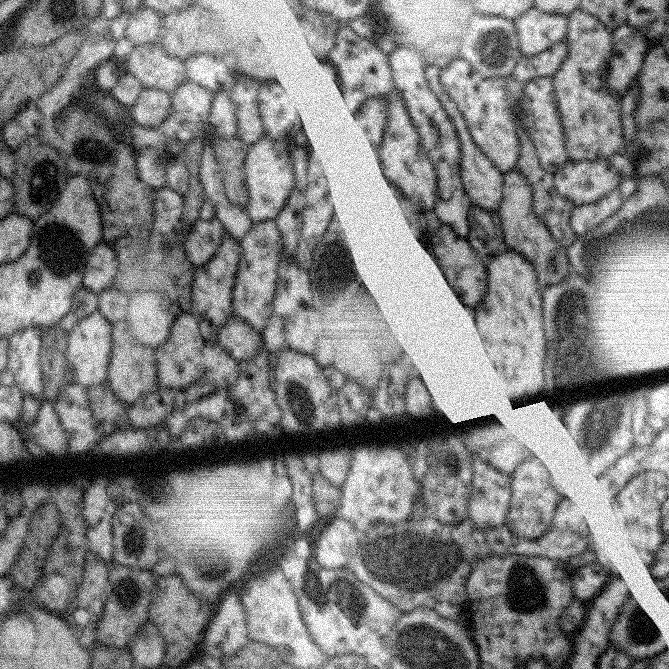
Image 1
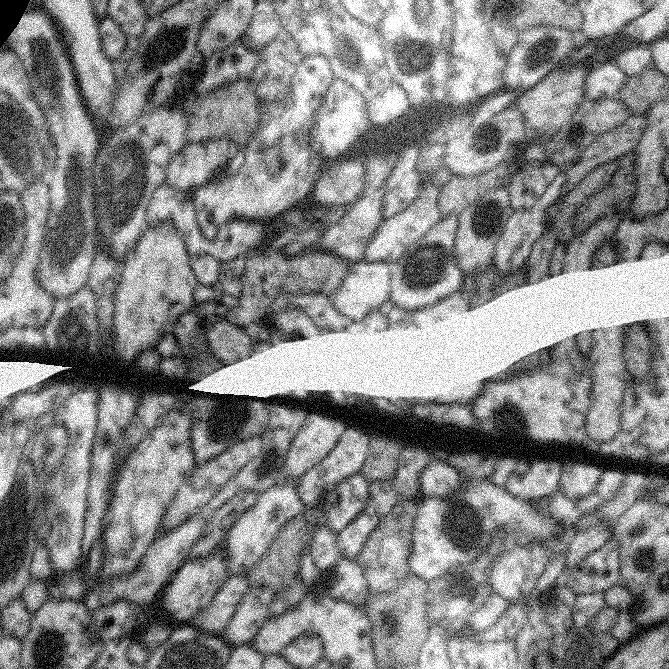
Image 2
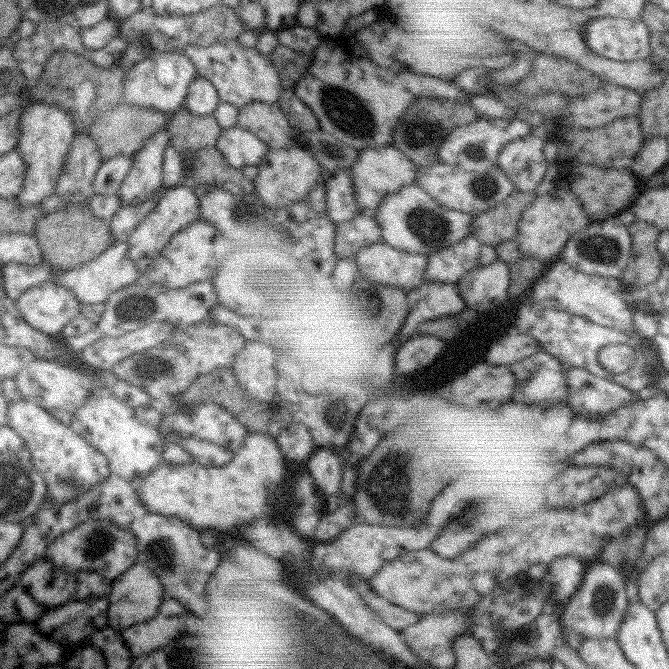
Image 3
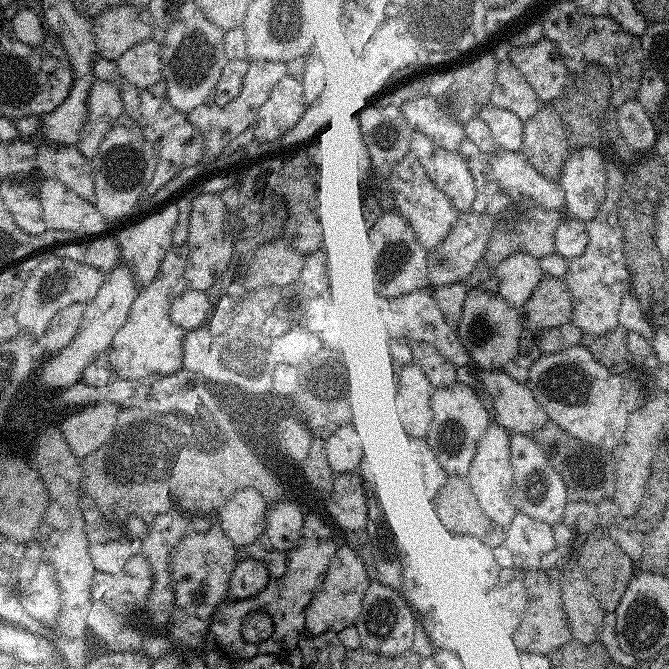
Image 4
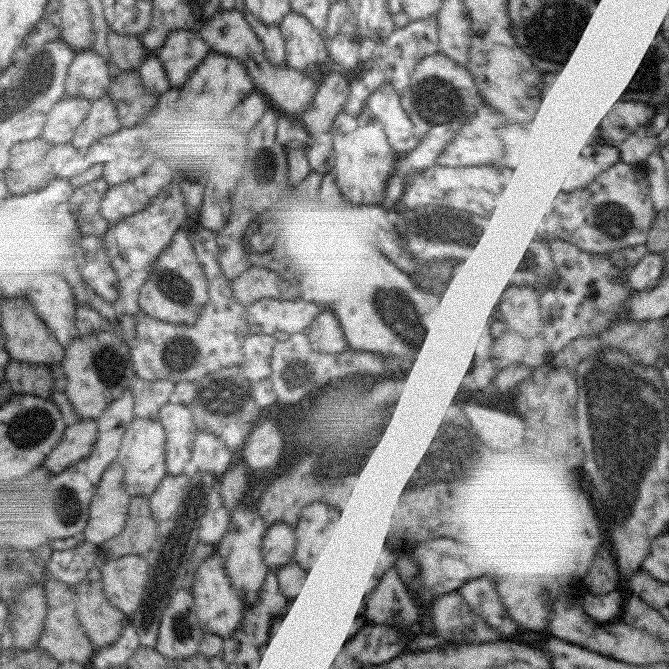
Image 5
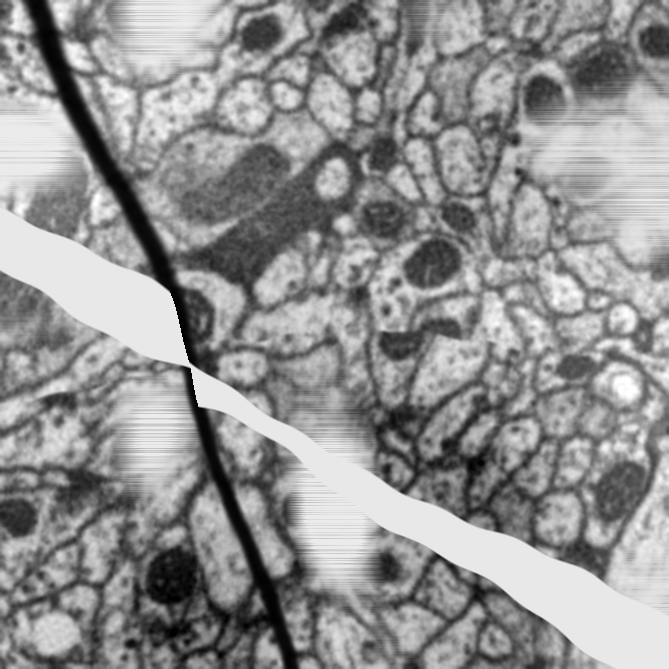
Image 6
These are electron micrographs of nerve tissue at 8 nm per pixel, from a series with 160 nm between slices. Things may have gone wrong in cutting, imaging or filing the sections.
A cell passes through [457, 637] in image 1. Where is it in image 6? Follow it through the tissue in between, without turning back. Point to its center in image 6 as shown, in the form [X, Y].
[295, 67]

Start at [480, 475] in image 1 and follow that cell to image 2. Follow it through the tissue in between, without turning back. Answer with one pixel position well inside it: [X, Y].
[267, 23]

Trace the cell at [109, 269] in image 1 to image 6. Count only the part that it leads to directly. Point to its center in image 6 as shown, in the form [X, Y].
[622, 318]

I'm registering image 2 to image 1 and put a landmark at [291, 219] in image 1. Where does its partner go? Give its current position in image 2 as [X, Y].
[256, 480]

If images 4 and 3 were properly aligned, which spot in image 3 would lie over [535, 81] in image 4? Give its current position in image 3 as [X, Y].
[68, 152]

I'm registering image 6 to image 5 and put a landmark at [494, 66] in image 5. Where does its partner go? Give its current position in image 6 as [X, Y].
[121, 641]

